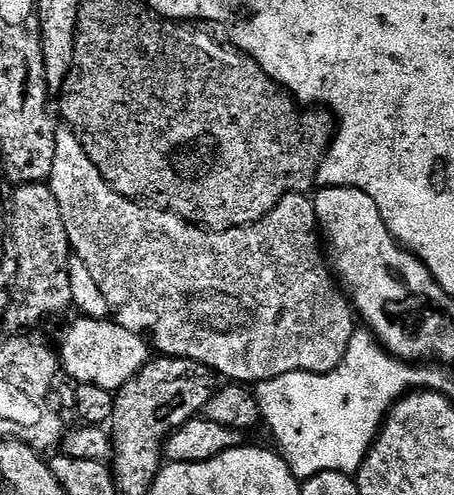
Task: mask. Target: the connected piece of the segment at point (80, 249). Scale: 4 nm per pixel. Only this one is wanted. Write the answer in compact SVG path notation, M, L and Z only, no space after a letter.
M68 127L57 130L55 167L51 167L47 184L54 192L56 202L59 203L72 252L79 259L83 259L83 263L87 263L87 271L91 271L95 283L99 283L99 291L103 291L103 299L107 299L110 314L117 324L122 325L127 331L148 335L151 338L152 348L158 354L166 357L186 357L192 361L198 361L216 374L221 376L222 373L225 379L233 383L260 383L288 373L330 373L332 369L339 367L339 363L347 355L347 347L355 332L355 326L353 326L355 310L340 284L335 280L330 262L323 252L323 241L319 236L315 207L306 194L288 193L267 216L250 225L224 231L206 229L194 222L186 221L184 217L175 215L170 209L158 209L155 205L132 201L119 195L119 191L115 191L109 186L107 179L103 179L99 167L91 163L87 151L83 151L79 139Z

